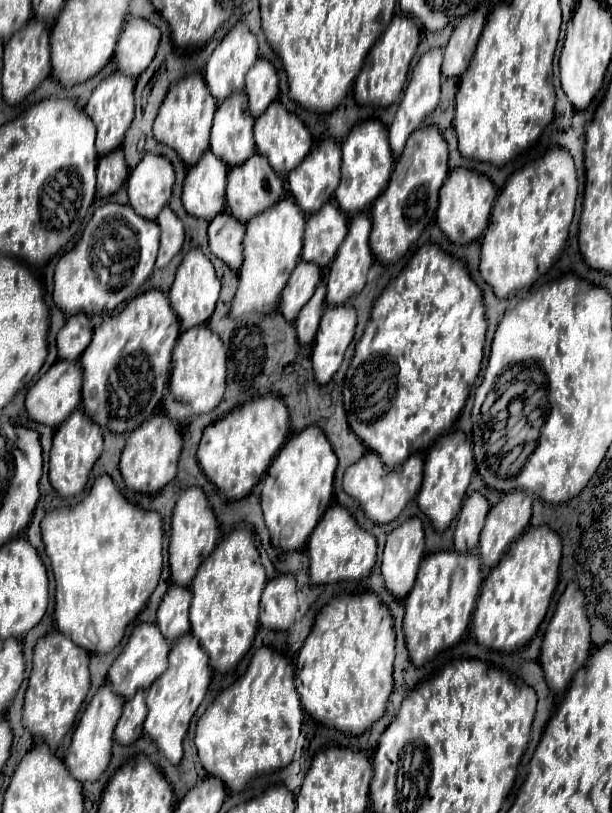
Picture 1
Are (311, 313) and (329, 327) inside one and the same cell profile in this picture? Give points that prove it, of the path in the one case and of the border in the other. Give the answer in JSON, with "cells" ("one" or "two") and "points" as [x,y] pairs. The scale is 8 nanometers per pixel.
{"cells":"two","points":[[310,348],[314,343],[317,331],[319,330],[319,323],[321,317],[323,316],[324,310],[327,307]]}

